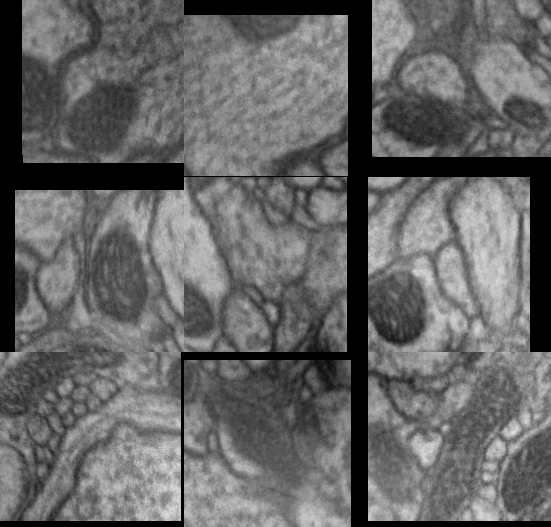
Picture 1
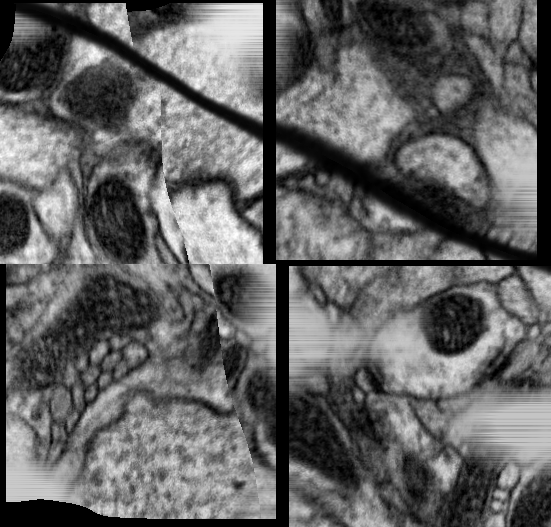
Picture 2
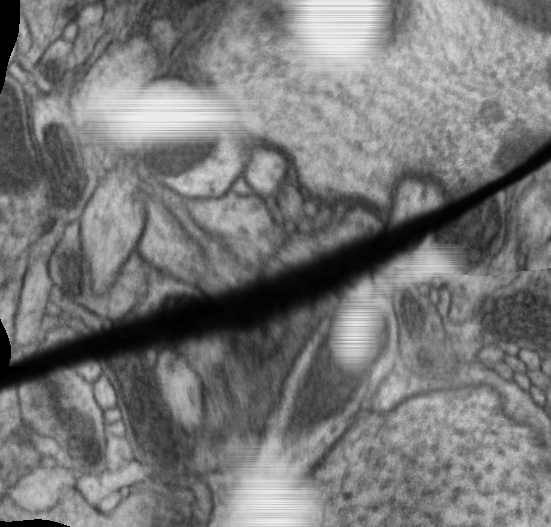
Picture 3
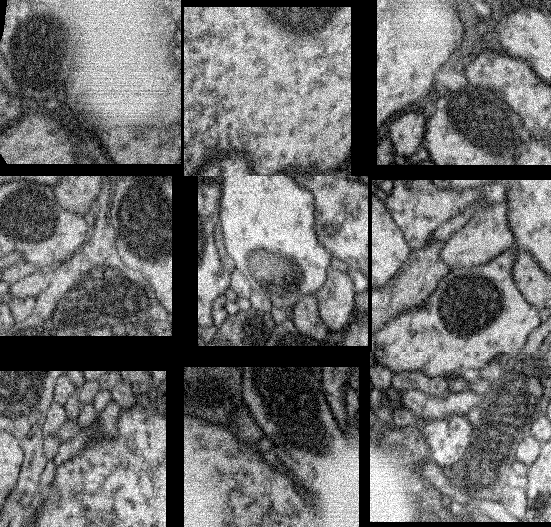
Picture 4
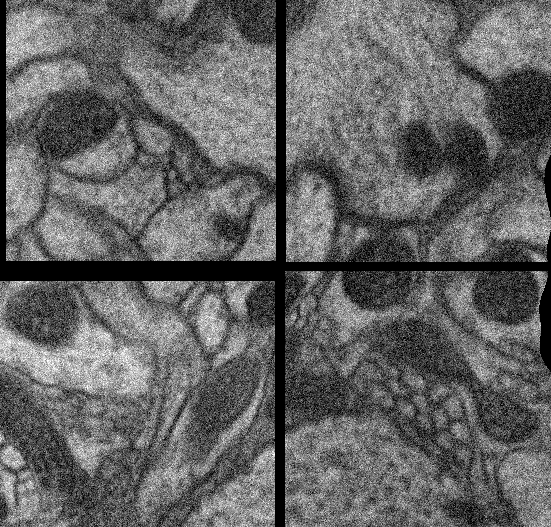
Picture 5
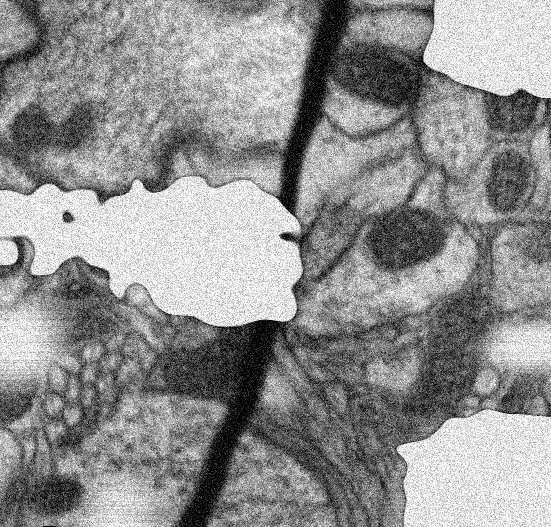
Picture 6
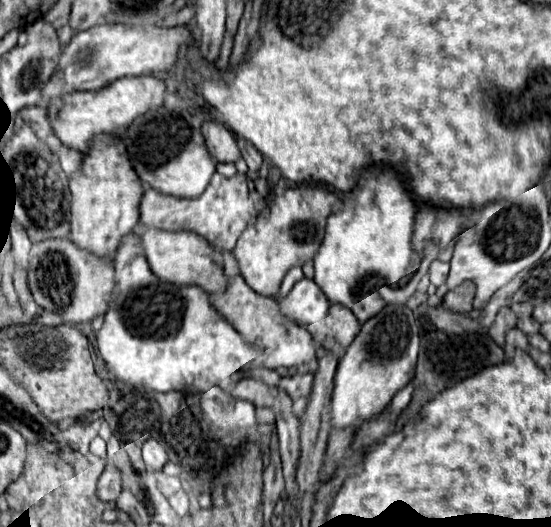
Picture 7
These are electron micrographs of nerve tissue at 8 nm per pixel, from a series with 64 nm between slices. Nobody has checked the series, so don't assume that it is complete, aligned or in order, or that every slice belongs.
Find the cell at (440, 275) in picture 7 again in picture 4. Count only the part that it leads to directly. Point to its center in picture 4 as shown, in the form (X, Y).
(242, 288)

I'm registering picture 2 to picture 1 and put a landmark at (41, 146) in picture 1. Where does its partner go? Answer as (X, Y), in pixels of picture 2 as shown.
(36, 107)

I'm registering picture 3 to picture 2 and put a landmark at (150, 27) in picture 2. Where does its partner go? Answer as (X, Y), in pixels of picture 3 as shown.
(508, 5)

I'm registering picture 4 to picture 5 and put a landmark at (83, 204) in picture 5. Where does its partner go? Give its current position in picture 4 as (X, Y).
(468, 213)

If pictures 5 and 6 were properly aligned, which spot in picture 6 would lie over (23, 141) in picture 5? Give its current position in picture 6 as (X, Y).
(438, 82)

